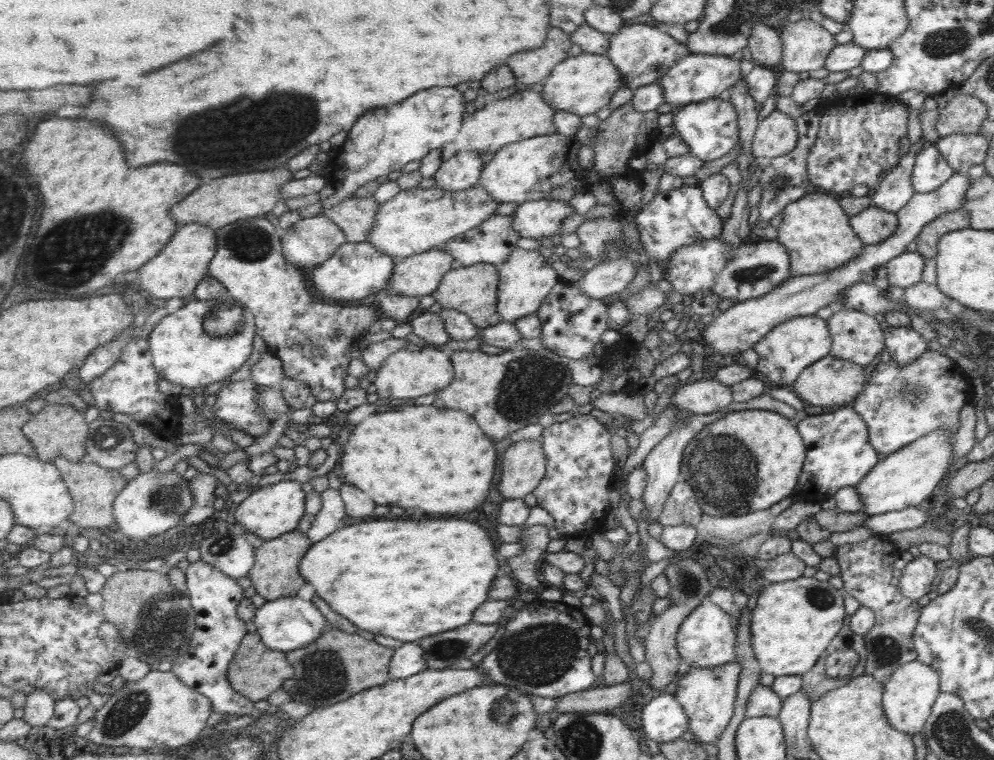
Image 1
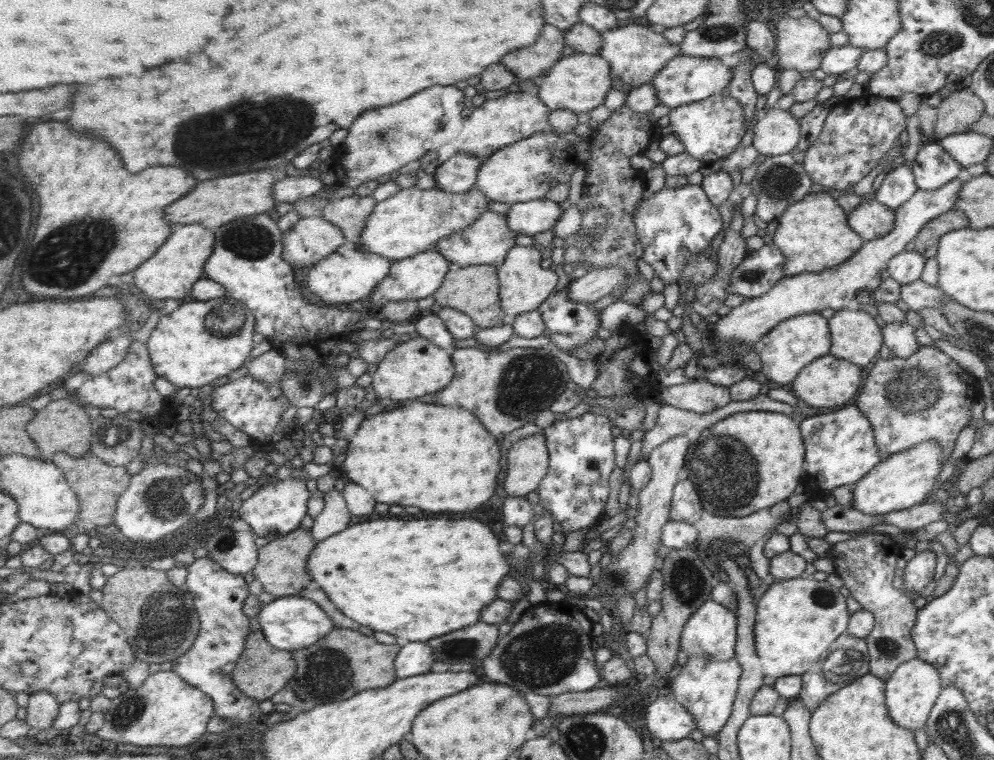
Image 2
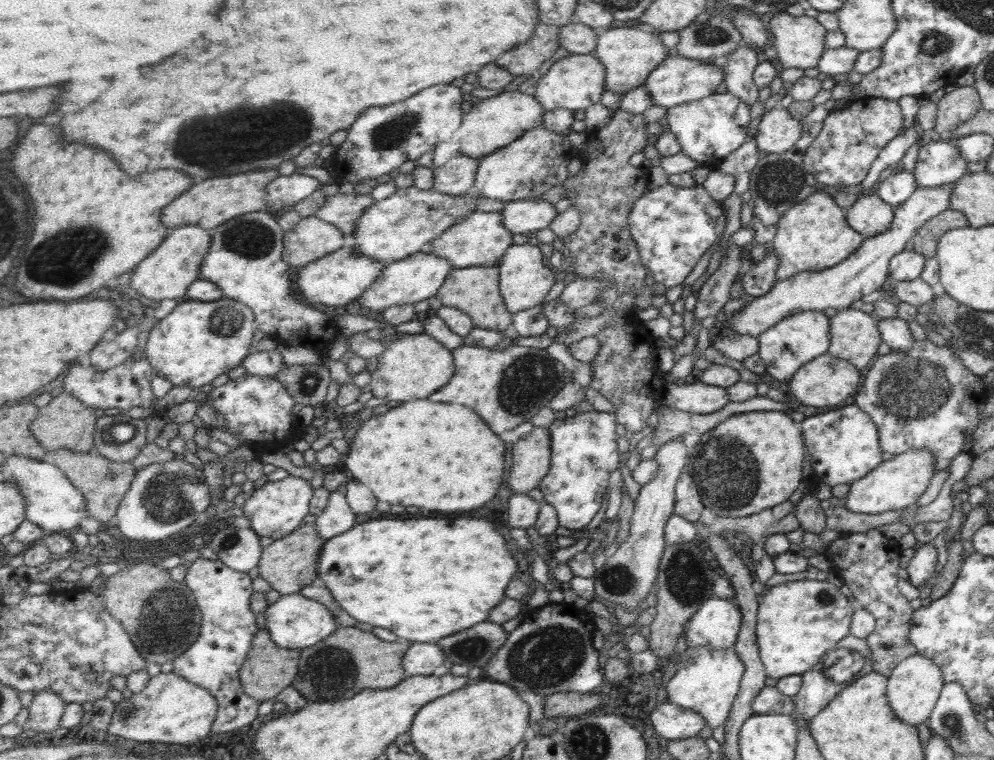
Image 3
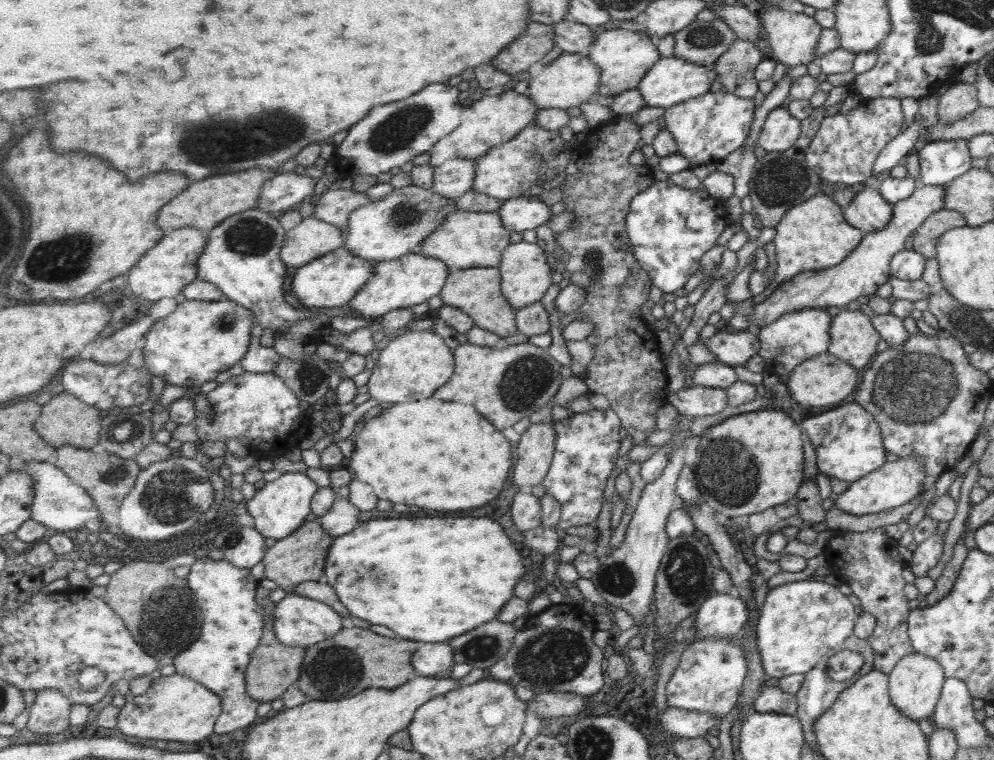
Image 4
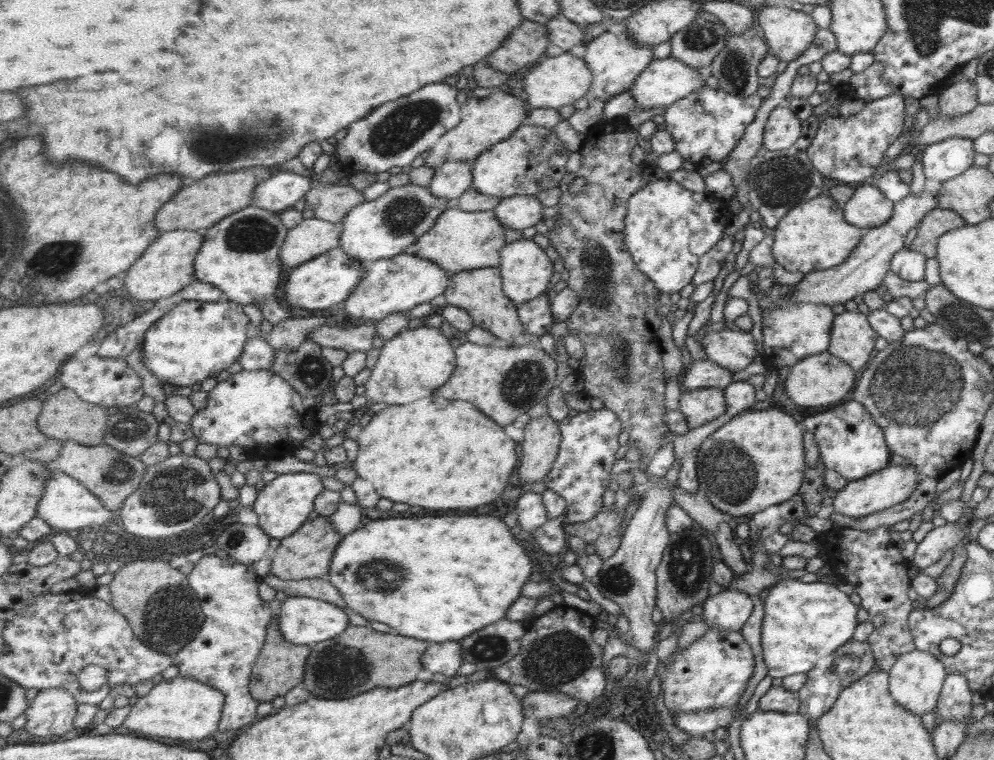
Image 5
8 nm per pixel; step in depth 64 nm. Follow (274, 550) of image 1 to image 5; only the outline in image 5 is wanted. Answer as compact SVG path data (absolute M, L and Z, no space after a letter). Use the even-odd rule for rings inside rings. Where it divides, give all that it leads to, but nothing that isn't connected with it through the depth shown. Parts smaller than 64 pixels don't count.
M330 516L318 518L304 523L303 528L287 539L281 539L281 544L275 552L270 574L275 574L284 580L300 580L323 578L331 571L339 544L343 542L344 534L333 525Z

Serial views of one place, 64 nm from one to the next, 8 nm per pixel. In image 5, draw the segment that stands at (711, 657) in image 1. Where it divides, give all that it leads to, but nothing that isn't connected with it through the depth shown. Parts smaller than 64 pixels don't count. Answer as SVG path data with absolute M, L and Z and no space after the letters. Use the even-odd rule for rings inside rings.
M724 590L709 596L699 608L709 628L737 632L752 614L754 598L738 590Z

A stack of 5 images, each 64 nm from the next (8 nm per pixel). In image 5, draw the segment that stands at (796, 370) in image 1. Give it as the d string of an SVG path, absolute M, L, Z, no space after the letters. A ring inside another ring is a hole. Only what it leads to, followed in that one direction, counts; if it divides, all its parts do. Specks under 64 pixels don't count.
M774 283L768 291L763 292L762 299L759 301L763 310L762 357L766 358L774 369L779 366L794 366L799 360L820 354L829 348L832 323L836 316L832 307L826 304L790 301L793 286Z

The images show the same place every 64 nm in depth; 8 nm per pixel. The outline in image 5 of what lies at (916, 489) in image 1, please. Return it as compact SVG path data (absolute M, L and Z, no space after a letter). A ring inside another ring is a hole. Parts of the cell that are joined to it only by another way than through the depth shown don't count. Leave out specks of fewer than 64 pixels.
M890 464L865 478L849 481L833 498L833 512L855 519L904 502L918 486L920 477L914 471L915 468L910 464L907 467Z

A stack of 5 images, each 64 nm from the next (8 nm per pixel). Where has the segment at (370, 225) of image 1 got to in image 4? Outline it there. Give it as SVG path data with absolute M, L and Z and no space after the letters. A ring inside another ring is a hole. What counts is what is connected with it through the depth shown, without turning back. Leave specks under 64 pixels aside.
M354 188L328 190L316 201L314 216L348 232L354 212L372 202L368 193L357 192Z

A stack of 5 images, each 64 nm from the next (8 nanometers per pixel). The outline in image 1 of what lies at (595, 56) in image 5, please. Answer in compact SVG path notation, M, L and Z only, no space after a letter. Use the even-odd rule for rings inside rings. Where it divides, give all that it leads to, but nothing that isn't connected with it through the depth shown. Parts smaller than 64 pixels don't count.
M648 23L626 25L620 32L609 36L611 47L608 56L623 72L624 86L635 91L641 86L660 82L679 63L679 60L692 53L687 43L678 42L670 34Z

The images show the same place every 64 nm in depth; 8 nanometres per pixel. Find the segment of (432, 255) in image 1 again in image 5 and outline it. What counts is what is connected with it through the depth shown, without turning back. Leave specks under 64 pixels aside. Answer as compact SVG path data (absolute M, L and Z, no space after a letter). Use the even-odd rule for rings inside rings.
M412 250L394 256L394 259L366 261L362 264L366 270L366 277L361 280L357 291L342 304L345 313L354 320L368 318L378 324L388 315L408 313L418 304L432 302L434 298L445 294L450 287L450 280L448 280L450 274L441 268L440 264L434 264L432 260L424 260L423 257L412 253Z

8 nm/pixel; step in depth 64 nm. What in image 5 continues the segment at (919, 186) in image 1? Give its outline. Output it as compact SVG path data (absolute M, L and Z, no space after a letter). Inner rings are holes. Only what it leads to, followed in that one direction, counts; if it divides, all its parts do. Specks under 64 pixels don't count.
M954 136L929 144L923 149L923 171L929 186L950 180L965 170L975 161L973 139Z

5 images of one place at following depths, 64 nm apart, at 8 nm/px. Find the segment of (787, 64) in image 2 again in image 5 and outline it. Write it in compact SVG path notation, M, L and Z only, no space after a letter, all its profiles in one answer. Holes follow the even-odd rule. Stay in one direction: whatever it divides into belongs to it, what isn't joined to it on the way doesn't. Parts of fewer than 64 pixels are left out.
M766 4L755 15L769 52L788 63L806 52L818 29L808 13L788 5Z

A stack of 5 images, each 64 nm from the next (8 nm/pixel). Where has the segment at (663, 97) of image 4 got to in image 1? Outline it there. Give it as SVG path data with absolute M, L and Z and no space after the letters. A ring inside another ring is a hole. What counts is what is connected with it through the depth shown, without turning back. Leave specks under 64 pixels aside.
M694 54L679 60L679 63L660 81L668 103L672 106L688 105L700 101L715 99L724 90L730 90L744 78L745 71L741 62L733 60L732 57L713 54Z

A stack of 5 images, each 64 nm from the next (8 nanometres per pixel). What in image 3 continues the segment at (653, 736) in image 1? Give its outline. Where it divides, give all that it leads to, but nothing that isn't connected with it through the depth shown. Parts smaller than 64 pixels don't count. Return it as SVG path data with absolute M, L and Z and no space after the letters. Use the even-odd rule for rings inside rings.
M669 700L655 708L651 720L659 735L669 741L698 737L706 726L700 714Z

